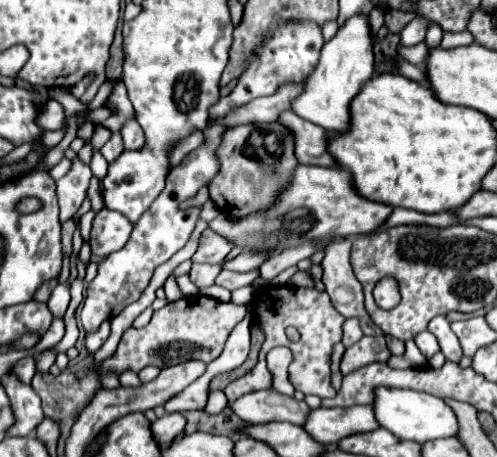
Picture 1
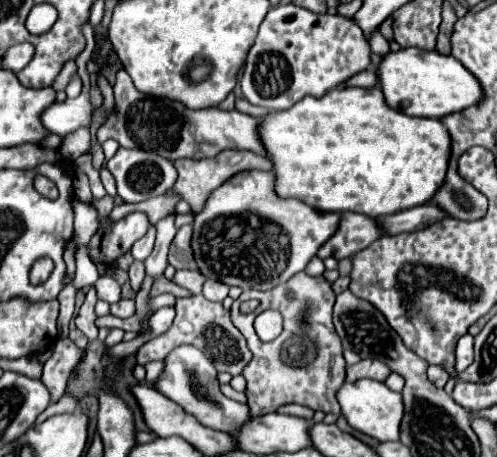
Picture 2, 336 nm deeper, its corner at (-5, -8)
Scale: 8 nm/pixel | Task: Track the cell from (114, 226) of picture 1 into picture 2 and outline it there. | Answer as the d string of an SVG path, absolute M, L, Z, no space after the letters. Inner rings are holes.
M133 212L127 218L111 222L109 218L99 220L99 230L89 240L89 256L95 264L109 266L131 250L131 246L147 232L149 220L143 212Z

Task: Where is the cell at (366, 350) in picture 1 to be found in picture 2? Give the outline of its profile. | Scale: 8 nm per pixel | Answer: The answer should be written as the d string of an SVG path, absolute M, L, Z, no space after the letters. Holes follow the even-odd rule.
M371 358L361 360L353 366L347 366L347 382L355 382L355 380L361 380L361 378L373 378L373 380L383 382L389 374L391 374L391 370L385 364L371 360Z

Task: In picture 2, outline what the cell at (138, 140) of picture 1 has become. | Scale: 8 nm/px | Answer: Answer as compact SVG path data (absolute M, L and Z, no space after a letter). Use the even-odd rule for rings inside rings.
M119 148L117 154L111 160L107 160L105 166L115 176L117 192L123 198L123 202L143 202L147 198L161 196L167 190L171 190L177 180L177 170L171 160L165 160L163 156L157 156L153 152L145 152L139 148L131 148L131 150Z

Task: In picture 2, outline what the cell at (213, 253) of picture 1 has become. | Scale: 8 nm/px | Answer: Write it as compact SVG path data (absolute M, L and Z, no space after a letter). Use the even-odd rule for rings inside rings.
M191 224L177 230L177 236L169 250L169 264L175 266L175 270L199 270L191 250L191 234L193 234Z

